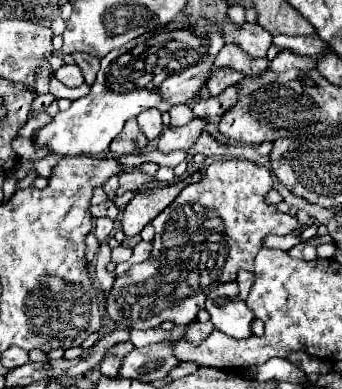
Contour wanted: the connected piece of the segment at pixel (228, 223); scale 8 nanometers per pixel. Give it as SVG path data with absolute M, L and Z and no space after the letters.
M225 160L213 162L201 182L189 184L155 220L155 240L153 256L141 264L131 266L123 276L117 276L111 292L105 296L107 316L121 324L123 328L149 330L157 328L161 322L171 320L179 326L189 324L199 310L205 308L205 298L209 292L223 284L233 282L239 270L253 272L253 260L263 248L263 238L267 234L285 236L293 230L303 230L305 226L293 214L279 212L277 206L265 202L265 196L273 190L271 170L249 160Z

